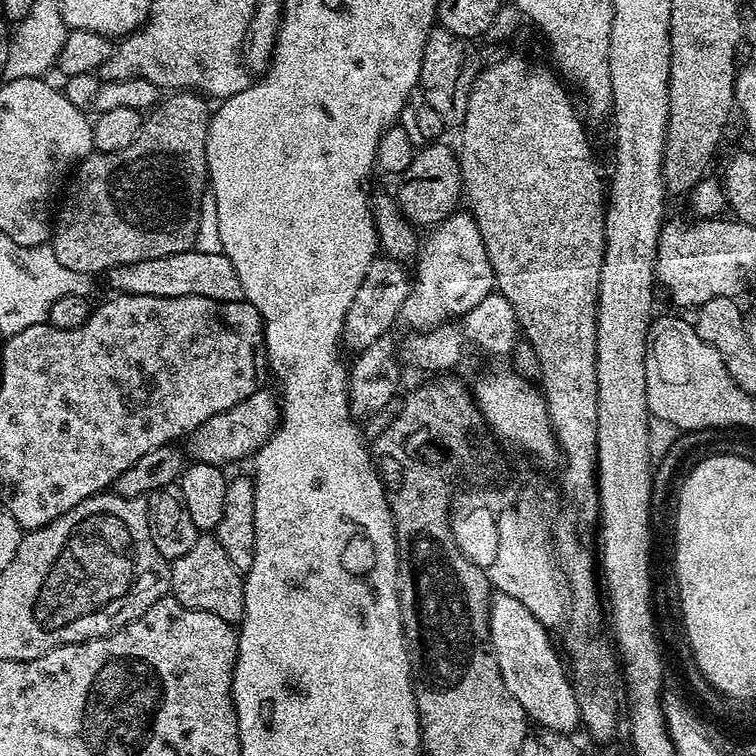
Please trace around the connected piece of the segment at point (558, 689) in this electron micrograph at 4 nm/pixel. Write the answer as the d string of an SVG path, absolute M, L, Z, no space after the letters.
M493 591L490 596L488 610L488 644L492 650L492 656L496 659L496 665L500 671L500 677L504 683L504 689L512 697L518 706L522 706L525 716L533 725L541 724L541 729L548 729L559 734L567 733L568 728L581 727L580 703L576 700L577 689L570 681L566 668L560 665L560 658L552 646L549 631L540 624L522 602L516 598L510 598L505 592Z

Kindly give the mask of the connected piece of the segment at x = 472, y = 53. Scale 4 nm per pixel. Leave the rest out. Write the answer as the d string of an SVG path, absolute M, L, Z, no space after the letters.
M439 26L433 27L422 54L422 70L420 71L419 91L424 91L423 103L434 106L438 114L446 122L463 121L466 106L470 106L470 90L481 70L482 61L476 53L477 45L473 41L462 38L450 30Z

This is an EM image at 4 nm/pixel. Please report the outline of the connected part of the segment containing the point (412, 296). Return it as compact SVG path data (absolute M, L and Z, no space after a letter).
M461 210L453 211L446 217L440 224L435 225L431 229L432 232L428 236L428 241L423 241L422 251L419 253L418 259L415 261L416 264L416 276L414 272L414 281L411 283L411 286L408 290L408 297L406 298L406 302L402 302L402 310L400 311L400 320L402 324L405 324L406 329L408 330L431 330L433 328L438 327L440 324L449 323L453 318L461 318L467 315L468 312L474 310L476 306L487 295L490 295L494 292L494 281L492 279L492 267L490 266L490 258L486 254L486 246L482 242L482 234L478 230L478 226L476 225L476 220L472 217L467 211L460 212Z

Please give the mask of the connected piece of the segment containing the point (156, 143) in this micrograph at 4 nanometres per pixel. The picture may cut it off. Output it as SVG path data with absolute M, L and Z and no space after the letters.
M173 91L144 116L138 138L134 138L126 150L93 151L76 165L63 189L50 237L54 258L58 258L66 270L80 272L83 276L96 272L108 274L118 266L193 251L200 225L200 200L206 195L209 183L206 134L210 107L207 103L209 101L195 91Z

